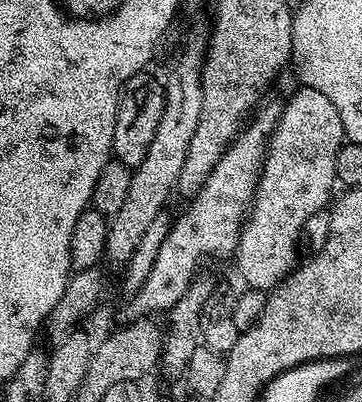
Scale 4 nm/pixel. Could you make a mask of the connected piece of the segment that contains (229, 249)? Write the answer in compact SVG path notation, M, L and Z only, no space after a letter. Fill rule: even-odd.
M281 102L270 103L267 107L259 106L246 126L242 128L242 132L234 138L234 142L222 154L220 161L216 161L216 169L212 169L206 184L187 202L190 204L187 205L186 212L173 220L170 232L160 246L156 261L153 262L148 279L144 285L140 286L136 294L129 296L128 303L130 304L126 307L127 316L125 317L127 320L154 317L157 316L157 311L170 312L172 305L176 305L176 301L180 301L180 297L184 297L184 289L188 289L188 285L195 275L199 274L201 267L198 266L201 265L205 255L210 259L227 260L233 256L234 250L238 248L238 234L242 231L242 220L250 209L250 202L254 199L254 190L266 160L266 146L270 143L270 134L276 129L278 118L282 115L282 108Z

